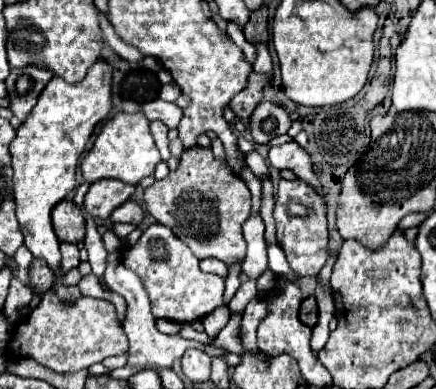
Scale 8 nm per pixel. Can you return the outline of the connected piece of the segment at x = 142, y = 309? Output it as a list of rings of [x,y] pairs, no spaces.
[[[109,253],[107,257],[107,269],[105,269],[105,281],[107,285],[111,287],[111,291],[119,293],[125,297],[127,301],[127,317],[125,317],[125,323],[123,323],[123,329],[125,329],[125,335],[129,339],[129,365],[137,365],[137,367],[169,367],[173,365],[175,359],[181,359],[183,353],[187,349],[195,348],[202,350],[211,357],[225,355],[229,351],[221,349],[221,347],[213,347],[213,345],[205,345],[203,343],[197,343],[197,341],[187,341],[179,335],[163,335],[157,331],[155,327],[155,317],[151,313],[151,305],[149,305],[149,297],[145,293],[145,287],[141,285],[141,279],[137,277],[137,273],[133,273],[131,269],[127,269],[123,265],[123,255],[121,253]]]

